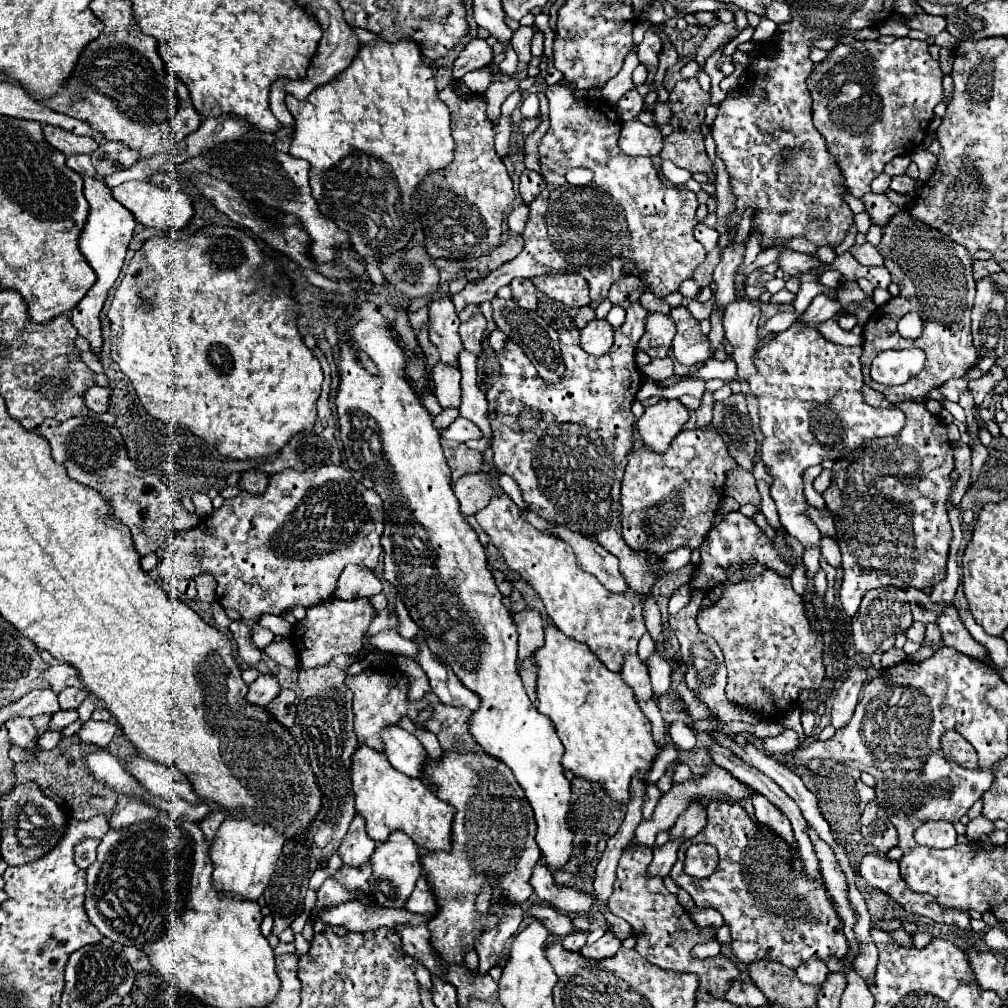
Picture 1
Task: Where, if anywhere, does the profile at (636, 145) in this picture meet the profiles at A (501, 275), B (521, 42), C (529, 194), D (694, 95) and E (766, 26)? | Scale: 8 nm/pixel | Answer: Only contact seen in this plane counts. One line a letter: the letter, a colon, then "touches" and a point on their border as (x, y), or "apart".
A: touches (623, 151)
B: apart
C: apart
D: touches (662, 146)
E: apart

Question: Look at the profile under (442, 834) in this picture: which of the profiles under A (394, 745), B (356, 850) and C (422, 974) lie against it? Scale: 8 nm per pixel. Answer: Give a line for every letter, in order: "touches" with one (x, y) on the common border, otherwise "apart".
A: touches (398, 770)
B: touches (366, 828)
C: apart

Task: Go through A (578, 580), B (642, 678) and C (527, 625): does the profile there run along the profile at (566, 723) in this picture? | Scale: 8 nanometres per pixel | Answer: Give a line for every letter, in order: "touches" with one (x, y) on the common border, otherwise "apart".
A: touches (588, 648)
B: touches (628, 685)
C: touches (543, 643)

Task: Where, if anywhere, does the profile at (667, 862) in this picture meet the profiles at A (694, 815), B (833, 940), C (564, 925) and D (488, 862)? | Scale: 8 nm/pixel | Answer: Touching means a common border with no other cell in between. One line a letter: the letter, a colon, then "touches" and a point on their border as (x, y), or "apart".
A: touches (677, 838)
B: touches (677, 858)
C: apart
D: apart

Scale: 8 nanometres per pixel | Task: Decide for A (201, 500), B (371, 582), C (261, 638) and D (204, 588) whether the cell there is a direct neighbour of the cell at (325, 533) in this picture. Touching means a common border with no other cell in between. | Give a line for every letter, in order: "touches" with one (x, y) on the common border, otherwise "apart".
A: touches (208, 516)
B: touches (342, 571)
C: touches (252, 640)
D: touches (214, 579)

